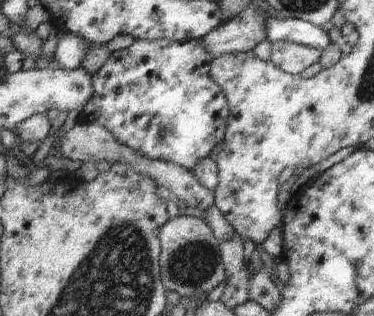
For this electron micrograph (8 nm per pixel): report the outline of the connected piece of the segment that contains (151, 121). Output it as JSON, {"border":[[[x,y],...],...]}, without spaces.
{"border":[[[154,39],[154,40],[135,40],[134,43],[125,48],[110,53],[106,62],[98,69],[92,77],[92,96],[83,106],[81,112],[82,120],[85,122],[94,122],[104,127],[121,145],[126,145],[132,151],[140,153],[150,160],[170,161],[179,164],[183,169],[192,171],[197,164],[210,156],[212,148],[222,142],[225,135],[225,128],[229,118],[229,104],[222,92],[221,86],[218,86],[211,78],[211,62],[213,56],[204,48],[202,39],[194,39],[187,41],[175,41],[170,39]]]}

